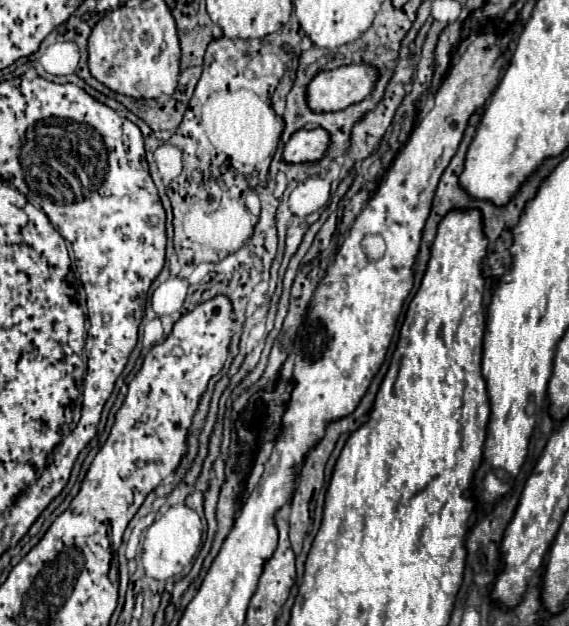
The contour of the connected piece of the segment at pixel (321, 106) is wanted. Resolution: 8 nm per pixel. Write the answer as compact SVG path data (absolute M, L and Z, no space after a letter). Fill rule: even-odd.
M359 62L359 64L349 64L349 66L341 66L329 72L319 72L309 88L307 88L307 102L311 104L311 108L315 108L315 112L335 112L335 110L343 110L349 104L357 104L361 102L373 88L375 82L379 78L379 70L371 64Z

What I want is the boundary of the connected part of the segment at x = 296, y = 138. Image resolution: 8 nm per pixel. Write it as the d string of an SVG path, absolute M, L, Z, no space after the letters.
M317 126L313 130L295 132L285 144L283 158L285 162L319 162L331 146L331 136L325 128Z

